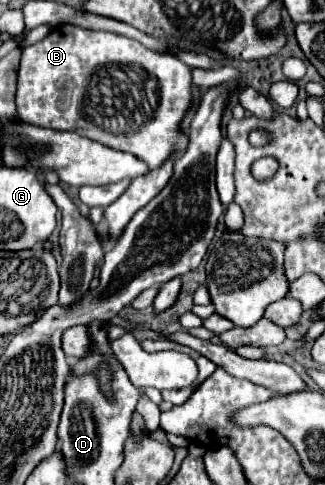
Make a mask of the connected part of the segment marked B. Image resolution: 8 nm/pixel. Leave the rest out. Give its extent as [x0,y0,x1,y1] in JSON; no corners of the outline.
[17,24,193,170]

